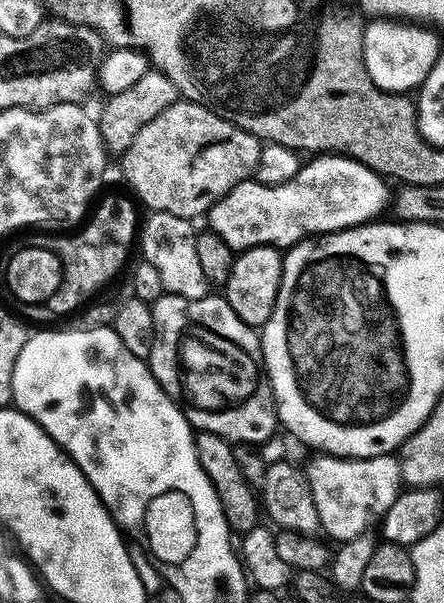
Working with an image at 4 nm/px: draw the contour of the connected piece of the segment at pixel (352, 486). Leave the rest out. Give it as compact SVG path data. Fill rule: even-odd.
M390 452L380 457L312 457L305 465L309 491L313 491L320 530L335 543L353 540L370 530L393 507L404 484L399 458Z

